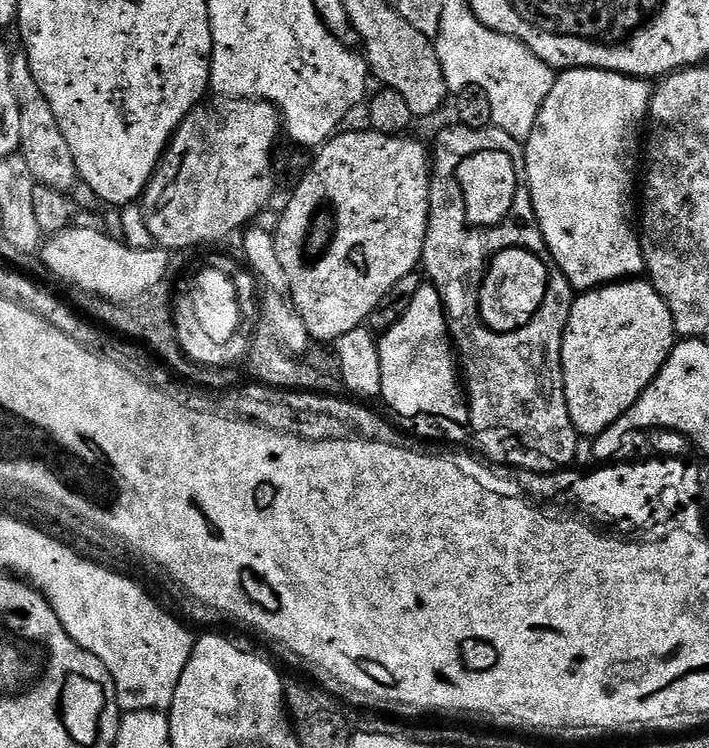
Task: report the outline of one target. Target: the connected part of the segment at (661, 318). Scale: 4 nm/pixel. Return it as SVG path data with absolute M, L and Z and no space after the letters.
M629 278L614 284L606 284L602 288L590 288L581 291L577 296L580 297L568 308L568 321L561 342L561 372L564 375L565 402L573 426L581 437L595 438L601 436L618 418L622 418L622 414L626 414L626 410L630 410L630 406L634 406L634 402L638 402L638 398L646 390L646 386L650 386L652 379L662 370L666 358L678 343L678 337L672 321L672 311L668 309L663 298L657 294L655 286L647 279Z

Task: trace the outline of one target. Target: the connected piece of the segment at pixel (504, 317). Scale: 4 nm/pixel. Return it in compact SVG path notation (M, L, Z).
M521 246L504 249L493 257L478 291L478 313L486 327L497 334L511 333L532 320L550 292L549 265L543 260L541 255Z

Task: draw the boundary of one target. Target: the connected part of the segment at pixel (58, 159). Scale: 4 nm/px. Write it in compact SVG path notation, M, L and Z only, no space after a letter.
M18 52L12 57L10 72L11 89L21 113L21 125L19 126L19 151L30 167L37 183L52 187L63 194L69 193L69 189L77 182L77 164L74 162L73 151L66 143L65 135L58 126L54 112L50 104L42 94L41 88L34 81L33 71L27 53Z

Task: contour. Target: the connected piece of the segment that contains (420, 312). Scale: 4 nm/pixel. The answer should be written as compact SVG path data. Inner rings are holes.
M431 282L422 284L401 320L383 333L378 343L382 372L381 401L385 400L398 415L408 420L415 416L437 416L452 424L464 426L469 423L469 401L454 355L449 319L445 315L443 298L435 285Z

